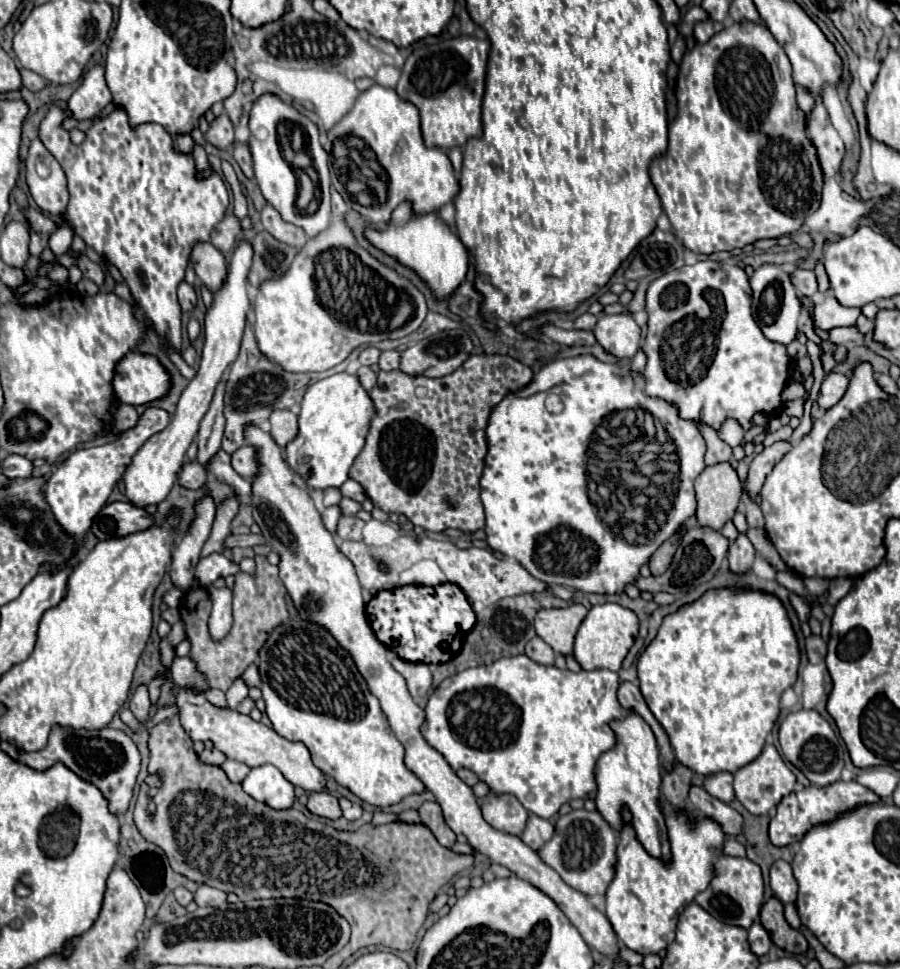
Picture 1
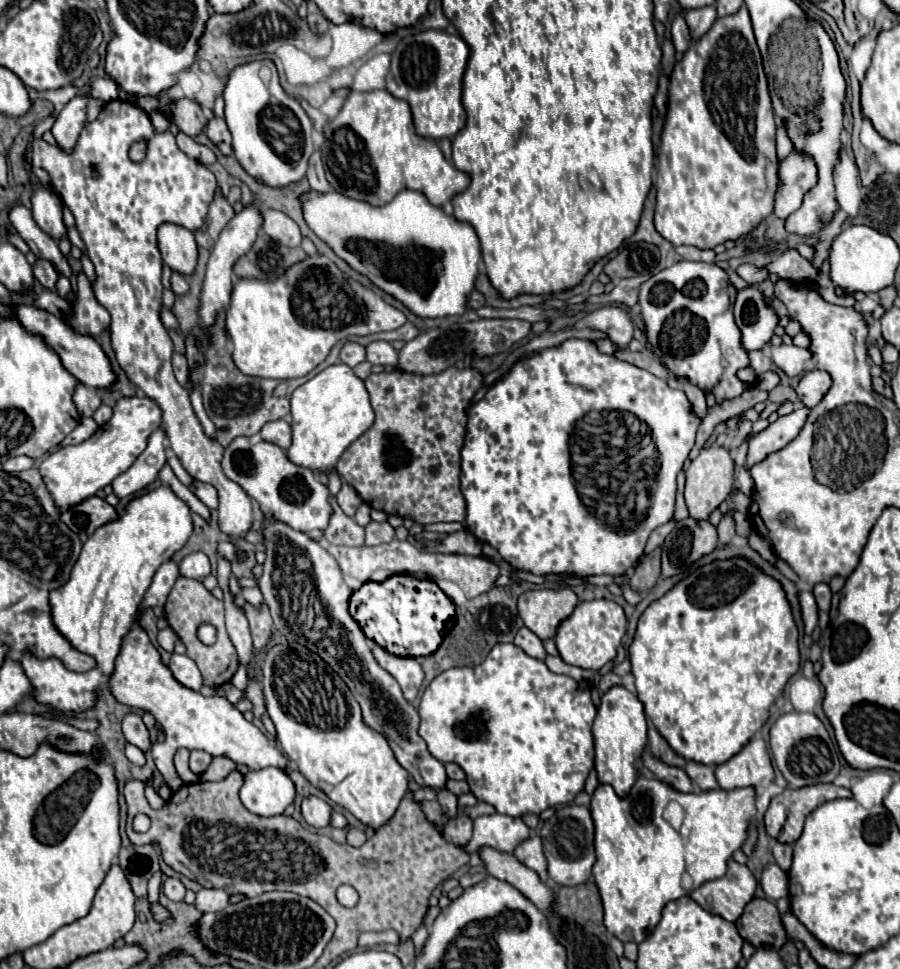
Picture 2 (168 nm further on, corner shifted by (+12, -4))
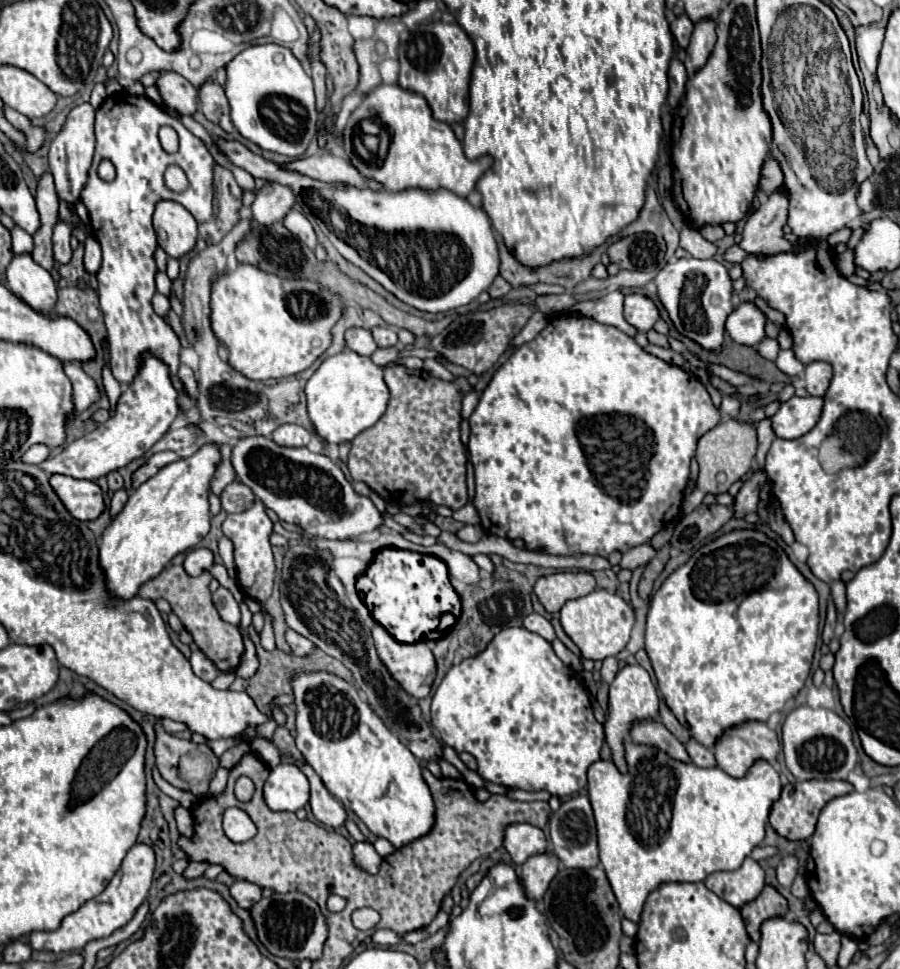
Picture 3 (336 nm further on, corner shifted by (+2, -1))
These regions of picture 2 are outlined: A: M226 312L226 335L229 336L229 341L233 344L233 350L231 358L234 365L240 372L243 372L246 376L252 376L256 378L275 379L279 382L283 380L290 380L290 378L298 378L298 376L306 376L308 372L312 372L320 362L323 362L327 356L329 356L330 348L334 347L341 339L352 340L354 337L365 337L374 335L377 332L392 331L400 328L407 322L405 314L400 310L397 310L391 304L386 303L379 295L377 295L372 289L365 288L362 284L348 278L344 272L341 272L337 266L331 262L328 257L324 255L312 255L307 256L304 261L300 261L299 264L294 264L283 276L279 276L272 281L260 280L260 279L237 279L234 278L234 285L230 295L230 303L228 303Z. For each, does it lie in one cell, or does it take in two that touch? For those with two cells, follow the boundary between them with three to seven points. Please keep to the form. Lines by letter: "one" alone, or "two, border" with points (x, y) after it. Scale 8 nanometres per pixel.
A: one

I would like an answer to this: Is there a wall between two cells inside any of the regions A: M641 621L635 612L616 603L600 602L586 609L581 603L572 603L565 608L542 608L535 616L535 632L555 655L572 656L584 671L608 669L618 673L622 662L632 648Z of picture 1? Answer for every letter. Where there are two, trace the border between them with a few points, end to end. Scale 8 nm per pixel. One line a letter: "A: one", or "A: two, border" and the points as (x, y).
A: two, border (589, 609), (575, 633), (573, 654)

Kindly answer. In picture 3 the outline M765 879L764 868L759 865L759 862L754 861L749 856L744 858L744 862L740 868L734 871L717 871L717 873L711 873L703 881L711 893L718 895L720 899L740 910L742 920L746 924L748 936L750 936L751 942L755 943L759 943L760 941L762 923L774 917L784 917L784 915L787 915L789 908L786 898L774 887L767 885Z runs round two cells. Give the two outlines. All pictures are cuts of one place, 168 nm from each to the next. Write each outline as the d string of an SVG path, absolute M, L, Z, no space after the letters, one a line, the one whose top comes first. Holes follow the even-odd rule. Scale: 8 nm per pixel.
M744 858L741 867L734 871L717 871L703 881L711 893L740 910L742 905L754 901L766 885L766 874L759 862Z
M766 884L754 901L742 905L740 913L751 942L759 943L761 926L764 921L787 915L789 907L786 901L786 898L778 890Z

